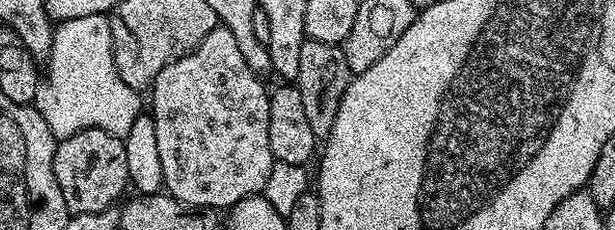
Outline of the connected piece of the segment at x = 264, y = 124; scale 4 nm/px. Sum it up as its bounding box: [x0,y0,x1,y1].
[149,25,276,209]

